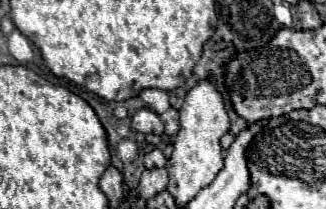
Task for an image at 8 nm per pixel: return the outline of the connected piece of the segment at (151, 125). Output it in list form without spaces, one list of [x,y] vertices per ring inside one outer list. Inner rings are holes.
[[[141,108],[131,116],[131,128],[143,134],[163,134],[163,122],[157,112]]]

